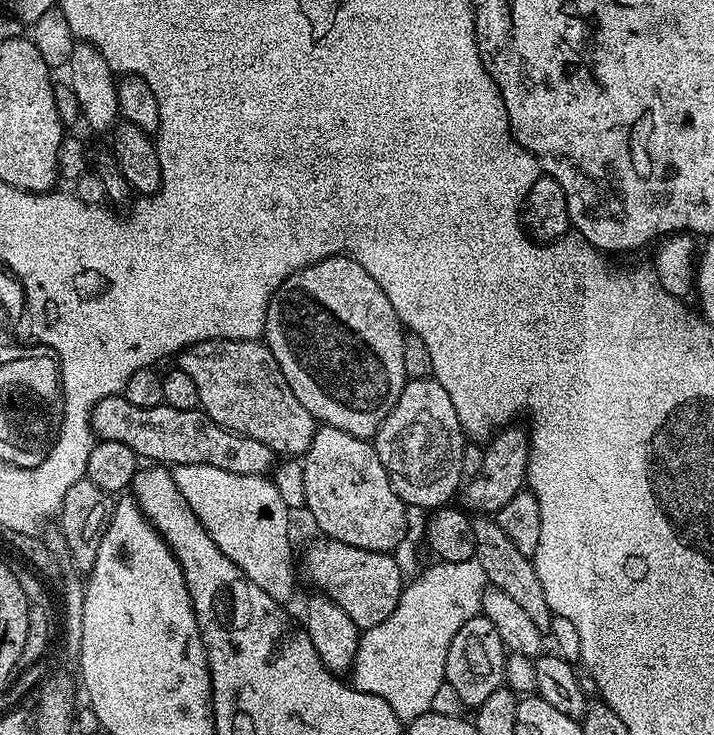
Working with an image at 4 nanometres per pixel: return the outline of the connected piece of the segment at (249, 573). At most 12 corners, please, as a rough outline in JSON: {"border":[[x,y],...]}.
{"border":[[218,466],[171,474],[218,550],[288,602],[290,509]]}

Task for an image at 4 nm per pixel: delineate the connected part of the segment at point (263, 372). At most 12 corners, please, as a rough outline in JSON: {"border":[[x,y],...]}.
{"border":[[207,340],[179,353],[200,408],[284,458],[318,422],[267,343]]}

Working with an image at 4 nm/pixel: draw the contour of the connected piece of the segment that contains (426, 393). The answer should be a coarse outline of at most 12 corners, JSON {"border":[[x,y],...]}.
{"border":[[434,378],[408,380],[374,437],[398,498],[445,507],[466,433]]}

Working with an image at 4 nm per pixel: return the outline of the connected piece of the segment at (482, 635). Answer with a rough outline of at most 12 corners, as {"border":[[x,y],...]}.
{"border":[[482,614],[446,654],[444,678],[475,710],[506,680],[506,649]]}

